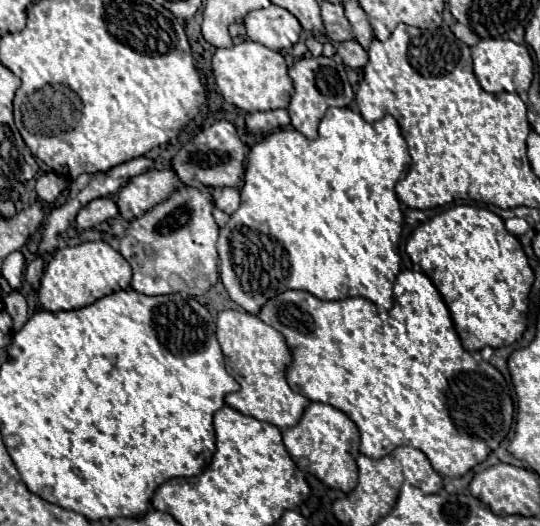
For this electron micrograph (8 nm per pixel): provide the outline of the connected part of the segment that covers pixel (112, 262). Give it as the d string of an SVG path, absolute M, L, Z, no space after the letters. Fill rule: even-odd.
M105 240L95 242L83 242L73 248L63 248L53 254L49 260L39 288L39 300L45 310L73 310L93 304L95 300L117 292L117 290L129 290L131 288L131 266L121 258L121 254L107 244Z

